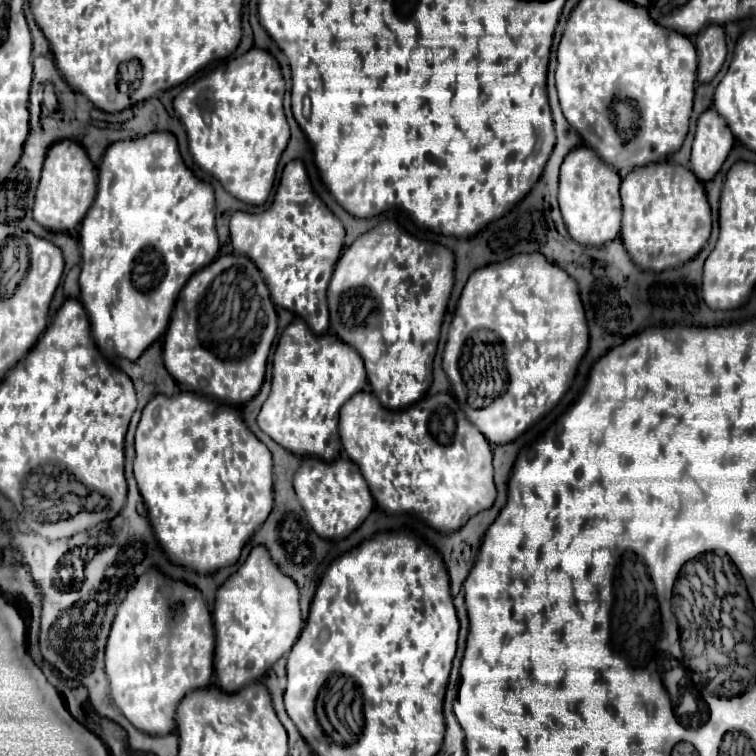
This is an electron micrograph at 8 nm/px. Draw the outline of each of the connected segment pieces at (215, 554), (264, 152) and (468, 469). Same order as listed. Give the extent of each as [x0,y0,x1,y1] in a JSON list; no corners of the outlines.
[[134,392,272,574],[174,48,290,206],[340,392,496,532]]

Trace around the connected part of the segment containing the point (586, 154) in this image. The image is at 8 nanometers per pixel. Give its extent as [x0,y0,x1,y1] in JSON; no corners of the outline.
[558,146,620,246]

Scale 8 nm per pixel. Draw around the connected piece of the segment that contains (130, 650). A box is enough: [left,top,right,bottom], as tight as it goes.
[106,568,214,734]

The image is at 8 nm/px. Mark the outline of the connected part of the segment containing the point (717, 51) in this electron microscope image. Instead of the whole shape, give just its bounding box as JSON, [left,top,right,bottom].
[696,24,726,82]

